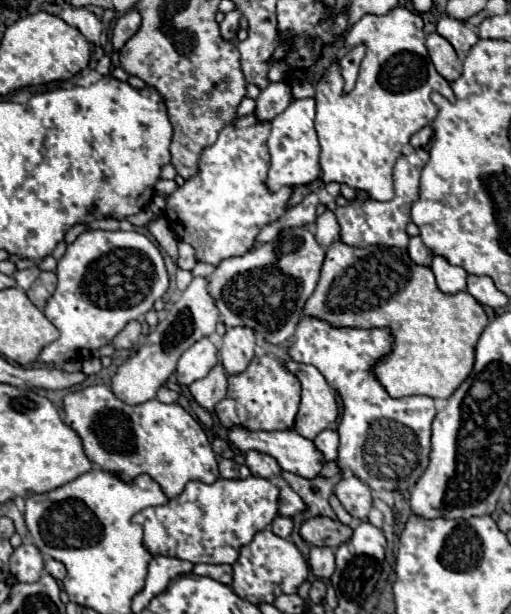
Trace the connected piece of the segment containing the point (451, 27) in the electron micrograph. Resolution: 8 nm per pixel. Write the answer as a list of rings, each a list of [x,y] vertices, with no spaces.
[[[442,16],[438,20],[438,34],[454,46],[460,58],[464,58],[470,52],[470,48],[478,42],[478,36],[464,22],[454,20],[450,16]]]

